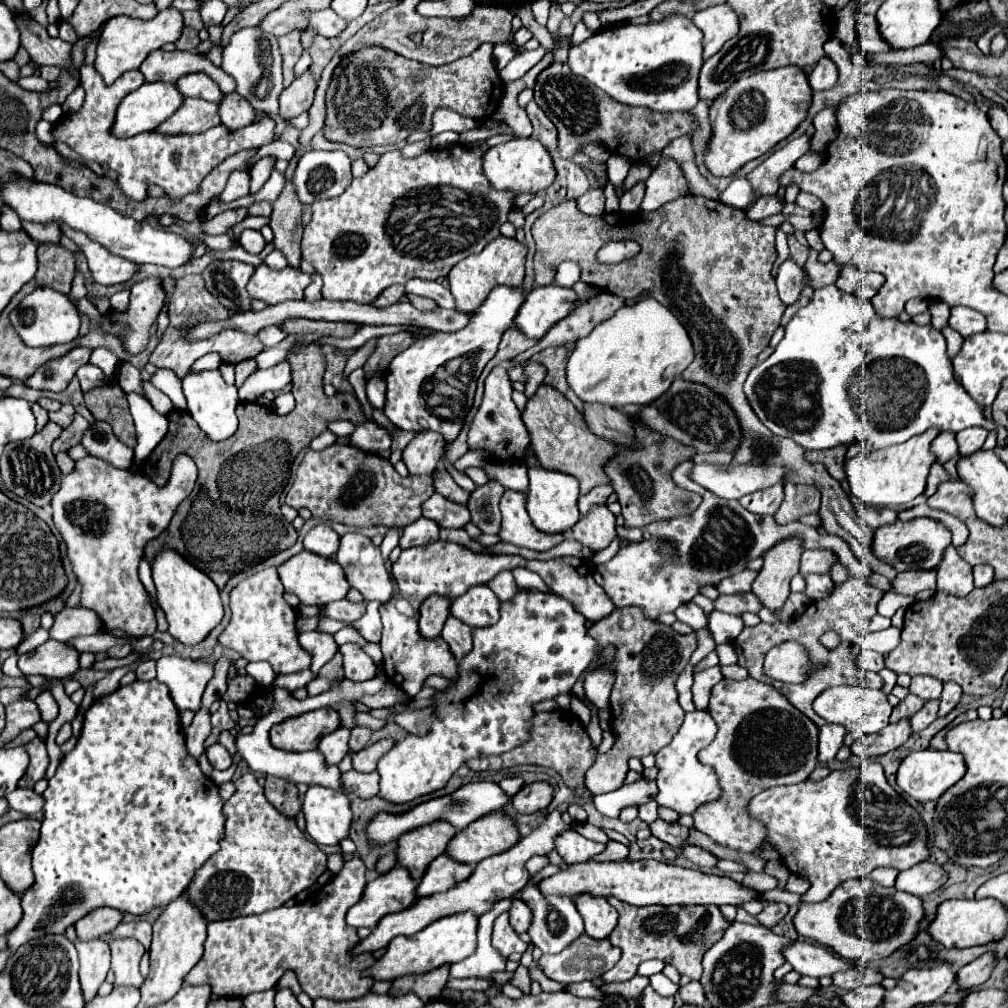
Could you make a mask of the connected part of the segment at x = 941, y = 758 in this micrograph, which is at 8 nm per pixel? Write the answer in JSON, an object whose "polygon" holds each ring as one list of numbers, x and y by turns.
{"polygon":[[926,748,922,752,912,752,908,754,898,768,896,774,896,784,900,786,900,790,904,794,908,794,910,798,918,800,918,802,930,802,930,800,938,800,950,786,954,786,966,772,964,766,964,758,960,758,960,754,944,750,944,752,936,752,932,748]]}

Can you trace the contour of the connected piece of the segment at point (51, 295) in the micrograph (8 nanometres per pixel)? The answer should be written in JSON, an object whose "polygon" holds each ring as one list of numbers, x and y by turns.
{"polygon":[[36,288,32,294,28,294,16,310,10,312,10,322,18,336,28,346,52,346,52,344,64,344,78,338,80,330,80,316,76,306,68,300,68,296,52,290,52,288]]}

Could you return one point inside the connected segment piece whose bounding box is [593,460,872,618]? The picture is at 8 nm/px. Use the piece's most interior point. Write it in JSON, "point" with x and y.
{"point":[713,544]}

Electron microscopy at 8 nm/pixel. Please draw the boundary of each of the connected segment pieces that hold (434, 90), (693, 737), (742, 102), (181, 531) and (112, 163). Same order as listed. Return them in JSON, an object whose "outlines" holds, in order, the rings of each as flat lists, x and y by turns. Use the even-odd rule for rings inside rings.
{"outlines":[[[484,42,470,56,444,66,420,64,390,50,380,50,380,46,344,56,326,90,326,138,356,148,396,144,412,132,430,130,432,114,438,108,450,108,478,122,488,120,496,112,504,90,492,64,492,48,490,42]],[[688,712,680,730,674,734,670,746,664,746,658,754,656,754,656,766,660,768,658,776,656,776,656,784,658,784,658,796,656,802,660,806,668,806,672,810,676,810,678,814,692,814,700,804,716,800,720,796,720,786,718,786,718,778,714,774,714,770,710,766,702,766,698,762,698,750,702,750,704,746,708,746,714,740,716,734,716,722,712,720,712,716,708,712]],[[802,68,760,70,748,78,740,78,710,104,710,122,712,128,718,126,718,140,710,138,704,150,706,168,714,176,732,176,746,162,760,158,778,142,786,140,806,118,810,104,812,88]],[[310,344,300,352,292,350,288,362,296,372,292,386,296,408,286,416,278,416,268,406,242,402,236,408,240,420,238,432,228,440,212,442,188,412,172,410,168,414,168,434,144,460,142,472,152,474,154,484,164,484,170,476,174,456,184,452,198,464,200,474,192,494,178,506,166,532,146,546,144,552,150,562,162,546,170,546,208,574,218,588,224,588,230,576,296,544,298,532,280,514,280,494,290,478,294,458,300,450,308,448,316,436,328,430,328,422,348,418,360,424,366,416,352,394,338,392,332,398,324,394,324,356,318,344]],[[80,66,80,84,86,88,86,100,78,112,62,116,52,126,54,140,66,142,76,154,80,154,86,160,94,160,98,164,108,164,118,176,116,184,124,192,124,196,142,202,148,198,148,184,158,184,166,190,170,198,184,198,186,194,196,192,202,180,208,176,216,164,220,164,224,158,250,148,260,148,264,144,270,144,274,140,274,122,272,118,262,118,252,122,246,128,240,130,228,130,222,124,216,128,210,128,202,134,180,134,180,136,164,136,158,132,144,132,136,134,132,138,120,140,110,134,114,116,116,116,116,102,120,102,128,92,136,90,144,84,144,76,140,70,130,70,128,74,122,74,112,86,104,84,100,74,96,74,94,66],[174,148,180,152,180,162,174,166,172,156]]]}

